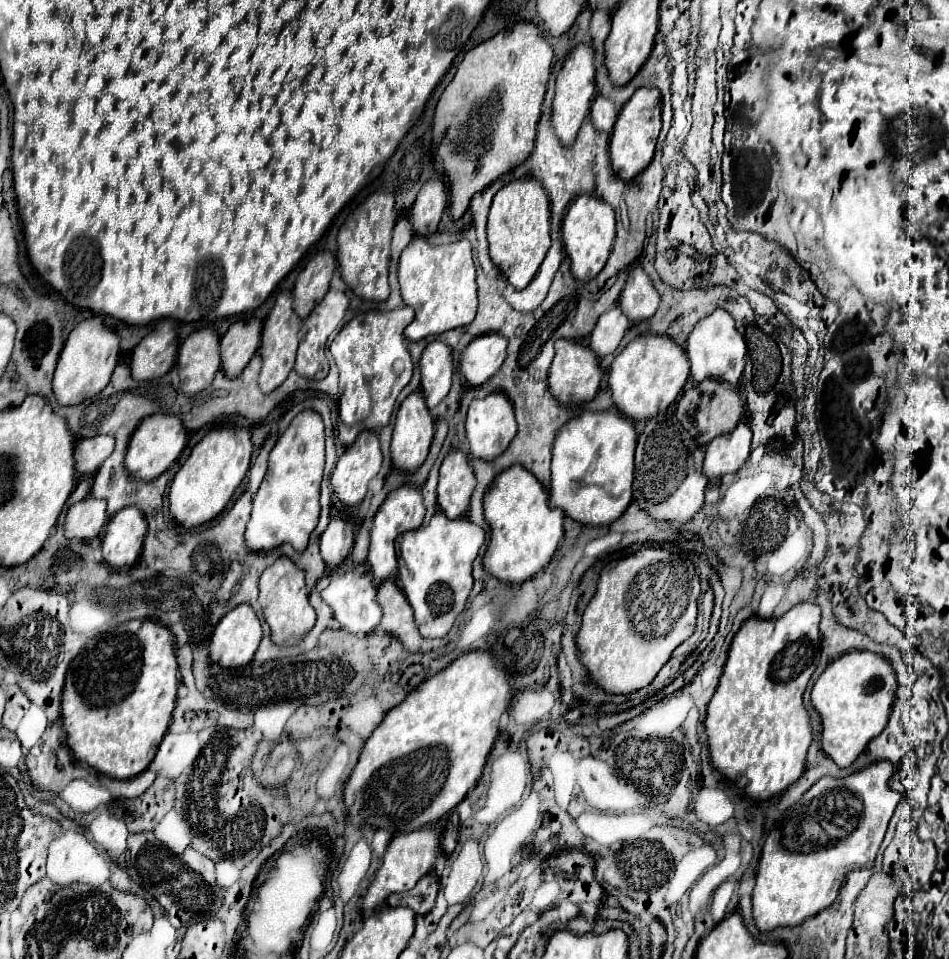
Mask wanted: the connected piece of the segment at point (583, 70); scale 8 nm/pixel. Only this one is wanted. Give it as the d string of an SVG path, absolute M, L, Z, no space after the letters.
M582 43L566 57L564 67L556 79L556 95L554 95L554 103L552 103L552 127L554 127L556 137L560 139L562 145L572 145L576 141L578 129L590 111L594 95L596 95L594 49L590 43Z

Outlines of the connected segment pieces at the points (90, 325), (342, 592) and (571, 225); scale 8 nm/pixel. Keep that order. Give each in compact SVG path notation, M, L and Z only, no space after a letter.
M100 317L82 321L80 325L76 325L76 329L72 329L72 333L60 353L56 371L54 371L52 389L54 389L56 401L62 407L66 407L66 405L78 405L84 399L98 395L110 383L112 371L118 365L118 361L120 361L118 335L112 333L110 329L106 329Z
M354 569L342 577L334 577L332 583L322 591L322 599L334 609L334 617L342 625L344 631L354 635L366 635L374 631L374 627L380 623L380 607L376 601L376 583L372 579L370 571Z
M580 195L570 207L562 223L562 241L566 255L570 257L570 271L578 281L592 281L608 261L612 243L616 237L614 211L608 203L594 195Z

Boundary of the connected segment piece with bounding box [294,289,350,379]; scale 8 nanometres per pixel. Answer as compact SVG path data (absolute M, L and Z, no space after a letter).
M328 291L324 301L312 311L312 315L304 321L306 333L300 341L296 355L296 373L306 379L324 379L328 375L326 361L326 341L330 333L340 325L344 313L348 309L348 297L342 291Z

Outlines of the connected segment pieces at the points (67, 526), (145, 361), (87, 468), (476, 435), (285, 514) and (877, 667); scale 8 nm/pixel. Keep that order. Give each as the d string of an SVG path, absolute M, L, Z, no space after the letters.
M88 495L84 501L68 509L64 521L64 535L66 539L90 541L100 535L104 523L106 523L106 503Z
M166 319L156 323L156 331L146 335L130 355L130 373L136 381L150 381L166 375L178 355L178 343L174 335L174 321Z
M98 435L92 439L84 439L76 445L76 471L80 475L92 475L104 463L106 457L114 451L114 437L112 435Z
M490 393L484 399L474 399L468 417L466 417L466 437L470 443L470 453L484 461L494 461L500 457L510 441L516 435L516 419L514 419L514 407L510 399L506 399L504 393Z
M302 411L292 425L286 429L284 435L280 435L278 443L274 445L268 461L268 471L264 475L264 481L260 489L254 495L254 509L250 515L250 521L246 525L246 545L254 553L266 553L272 549L282 547L284 543L290 543L296 551L304 551L308 545L308 539L312 531L318 525L320 517L320 481L324 471L324 423L322 417L316 411Z
M850 651L832 661L812 687L812 705L822 723L822 749L838 765L850 767L866 745L884 731L898 691L890 661L870 651Z

